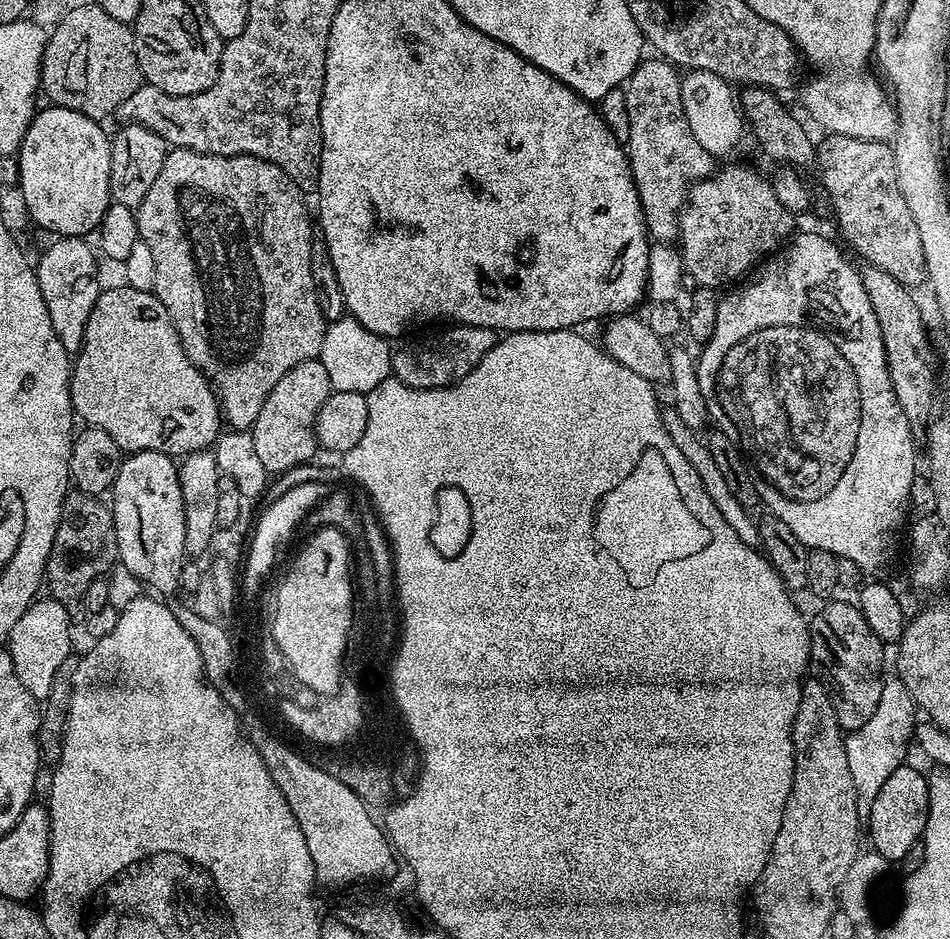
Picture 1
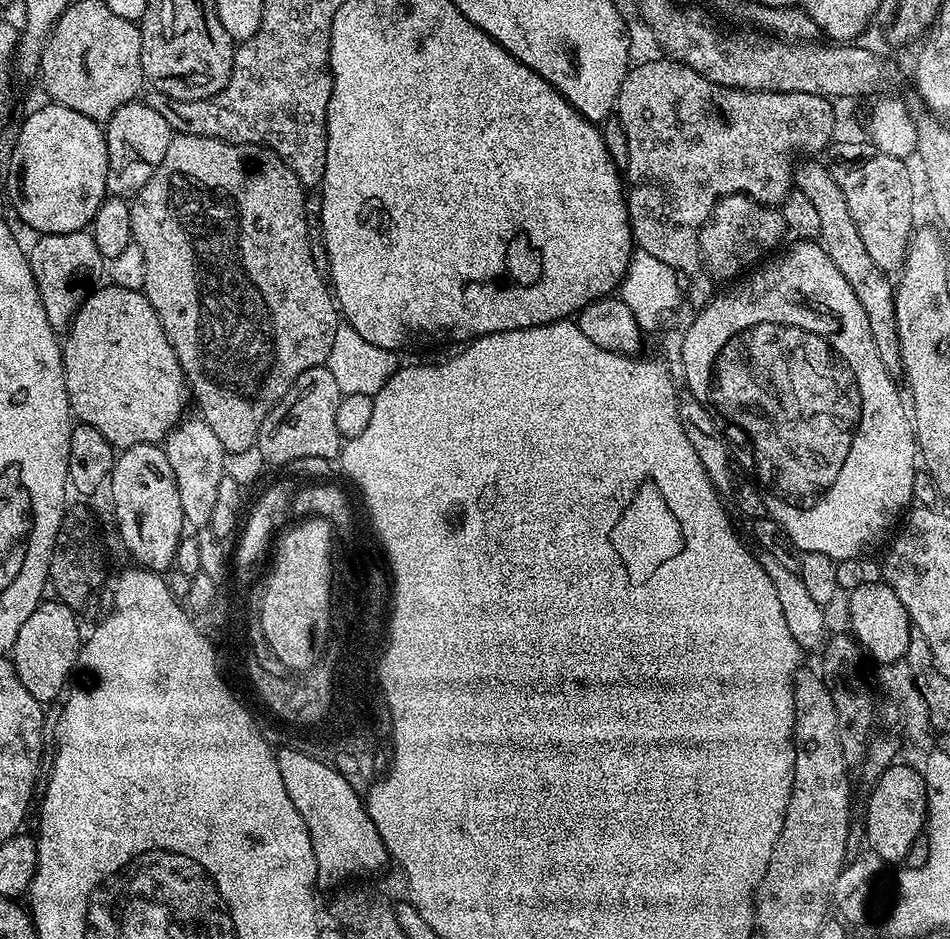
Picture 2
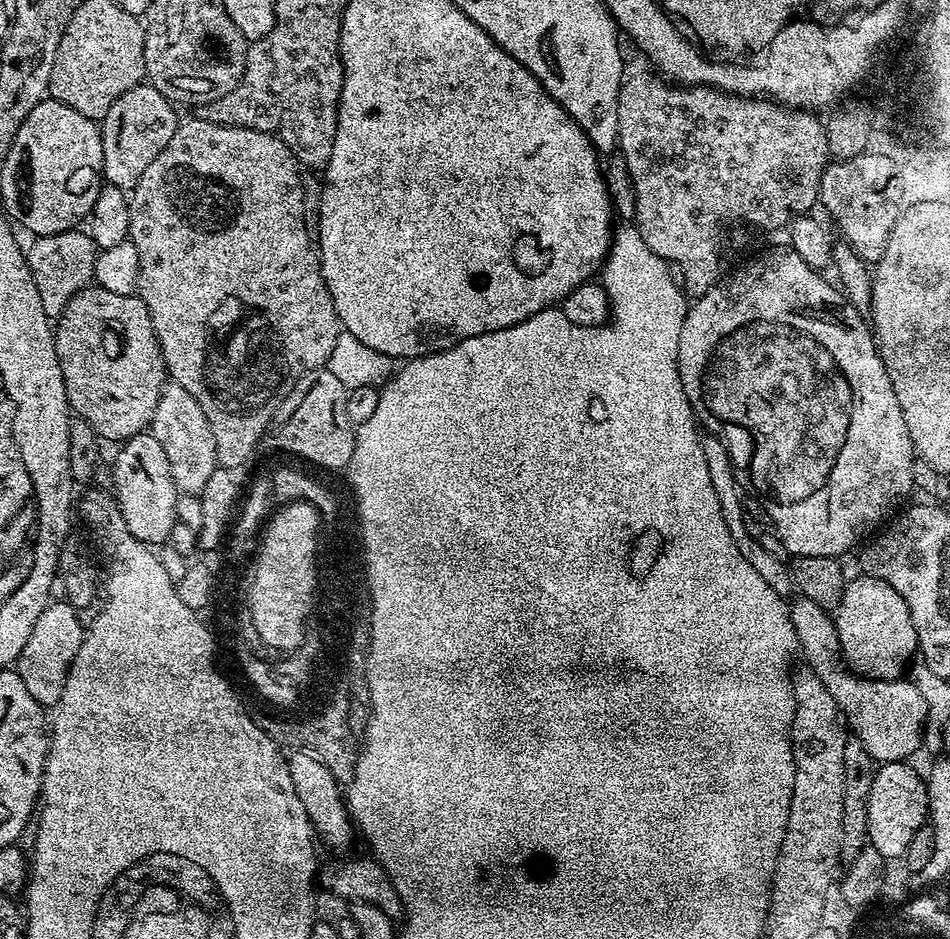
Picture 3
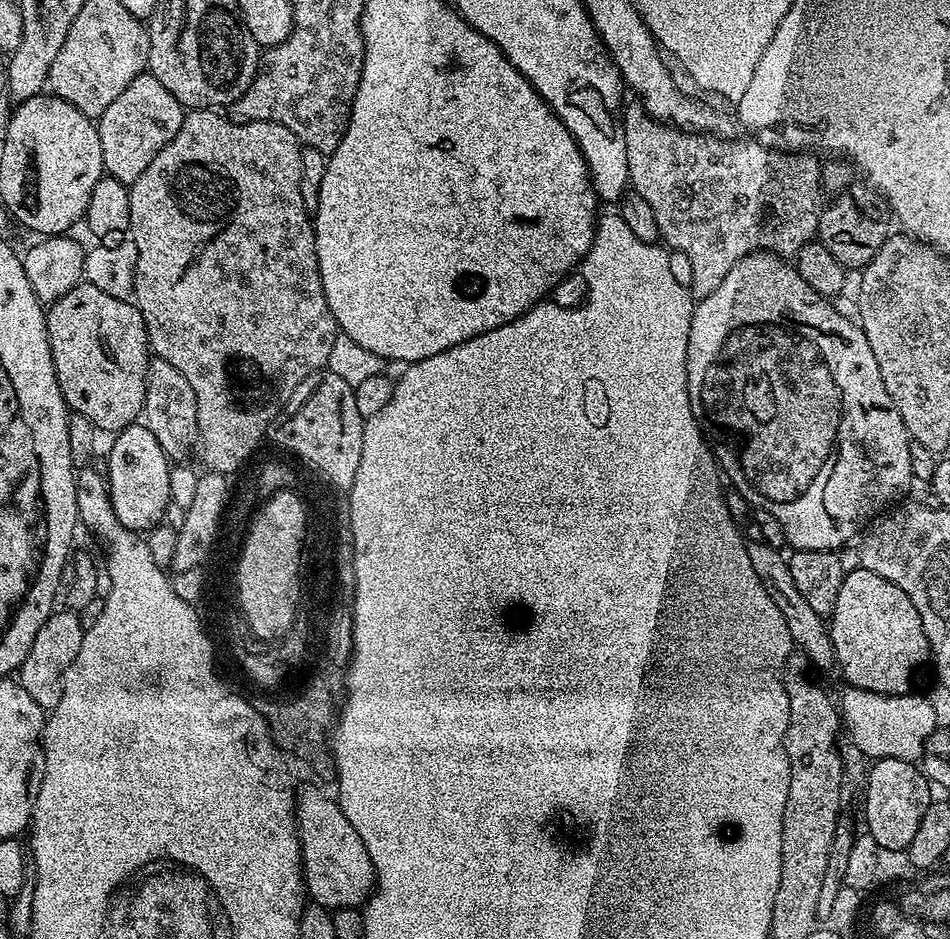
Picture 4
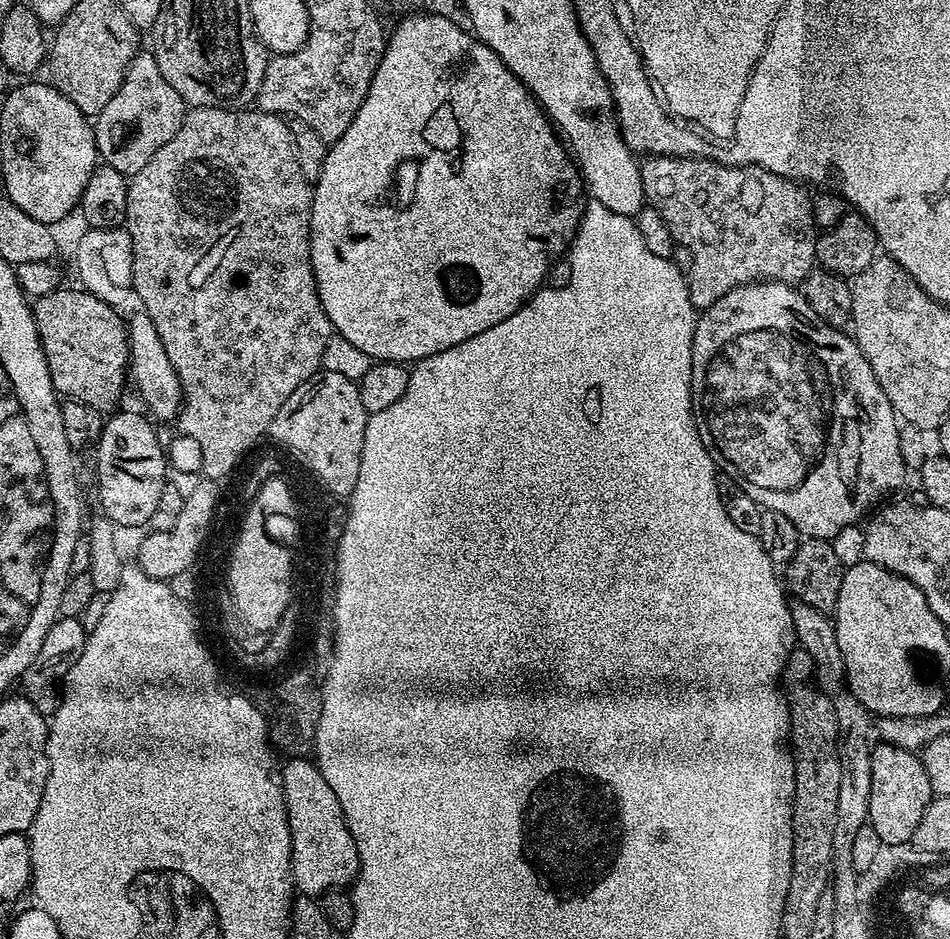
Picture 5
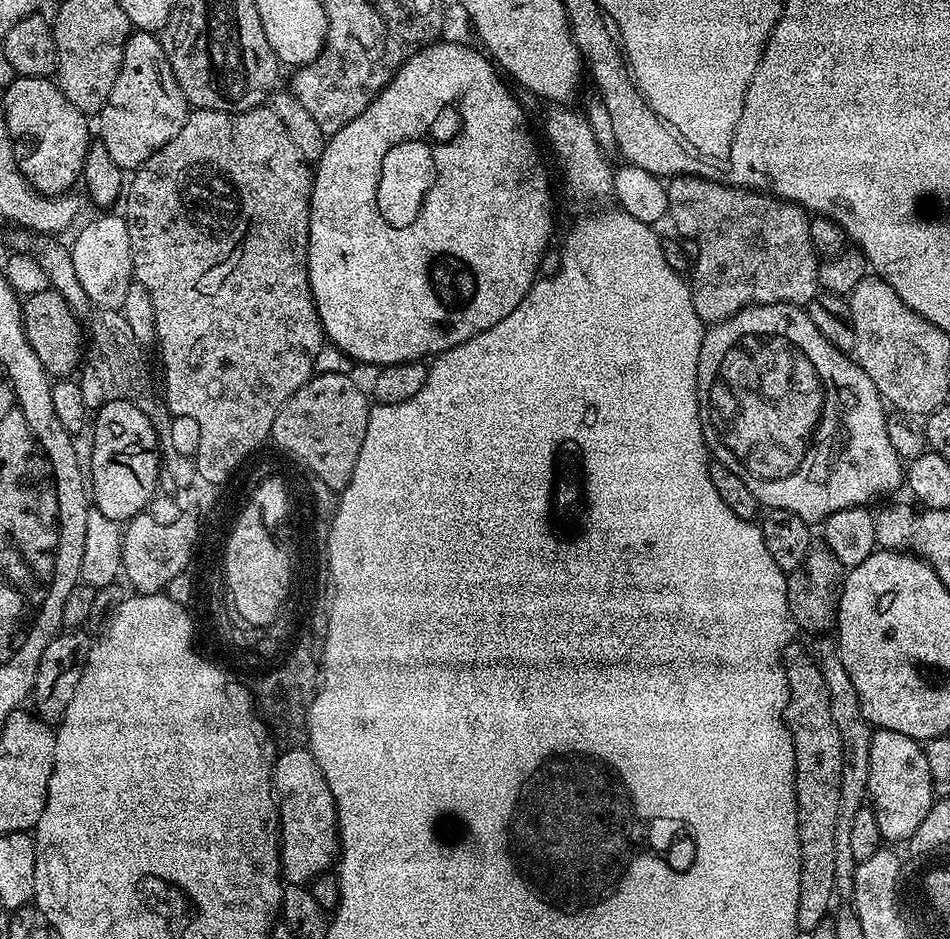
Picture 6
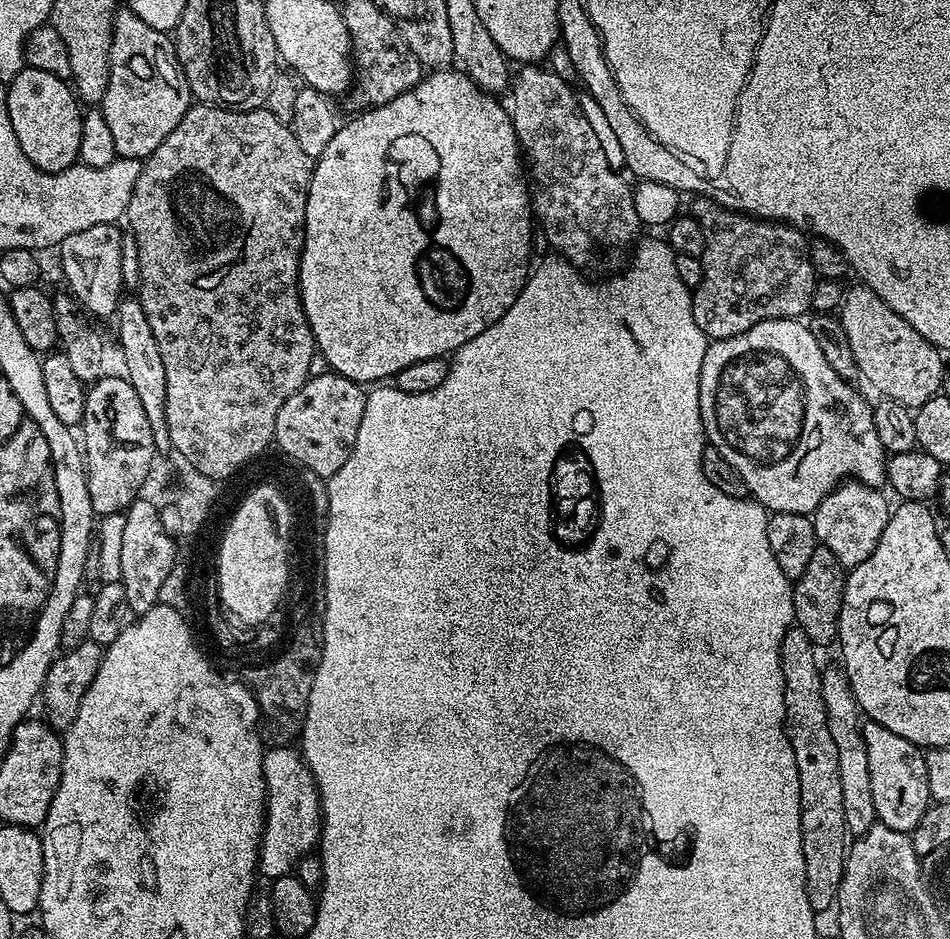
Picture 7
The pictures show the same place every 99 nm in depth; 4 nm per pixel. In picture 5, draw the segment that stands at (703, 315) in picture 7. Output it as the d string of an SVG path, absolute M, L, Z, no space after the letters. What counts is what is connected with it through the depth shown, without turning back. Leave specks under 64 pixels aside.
M691 155L687 156L649 156L647 159L640 164L640 173L642 174L642 186L644 187L644 195L646 197L647 203L658 210L658 214L662 214L662 218L665 222L668 223L669 228L673 230L679 230L679 228L708 228L704 232L704 236L708 240L704 240L701 244L696 244L692 248L692 260L696 264L700 264L700 269L696 272L696 284L694 280L694 292L695 292L695 300L694 304L697 309L703 310L705 308L709 308L714 300L717 300L719 296L726 295L730 290L734 290L735 288L740 287L742 284L750 284L759 280L779 280L782 284L790 284L793 286L799 285L805 278L812 273L814 265L817 263L816 258L816 242L818 239L818 229L812 218L812 196L810 195L809 189L805 187L803 183L788 180L785 176L779 176L778 174L774 174L770 170L766 170L765 168L759 166L737 166L732 162L721 162L715 159L707 159L707 158L693 158Z

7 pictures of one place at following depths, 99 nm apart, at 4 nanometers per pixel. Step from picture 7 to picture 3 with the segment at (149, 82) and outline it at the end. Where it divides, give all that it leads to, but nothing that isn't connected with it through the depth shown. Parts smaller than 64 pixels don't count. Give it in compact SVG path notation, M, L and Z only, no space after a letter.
M147 82L126 90L126 94L122 94L122 98L110 106L100 128L104 151L103 179L107 183L125 190L135 186L146 171L146 166L150 166L150 162L154 162L154 158L166 150L166 142L174 138L178 123L175 110L173 101L167 100L154 85Z

